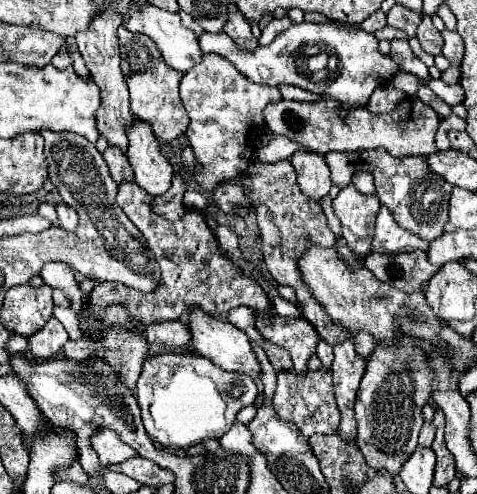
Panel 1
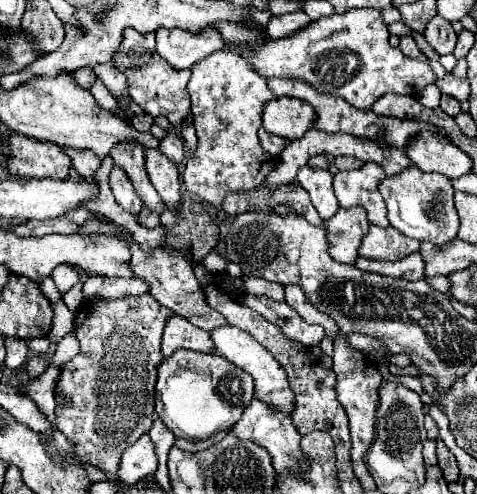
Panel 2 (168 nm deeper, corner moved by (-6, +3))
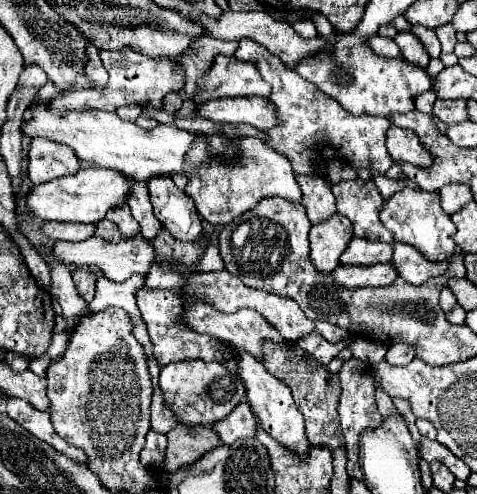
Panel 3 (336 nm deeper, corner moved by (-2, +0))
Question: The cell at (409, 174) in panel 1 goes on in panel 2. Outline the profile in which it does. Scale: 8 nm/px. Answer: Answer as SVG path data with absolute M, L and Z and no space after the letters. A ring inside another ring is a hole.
M410 164L402 172L384 178L378 190L386 202L390 226L400 230L402 234L420 242L428 240L434 246L444 246L458 234L458 214L454 208L454 190L450 178L442 174L422 172L420 168L414 168Z

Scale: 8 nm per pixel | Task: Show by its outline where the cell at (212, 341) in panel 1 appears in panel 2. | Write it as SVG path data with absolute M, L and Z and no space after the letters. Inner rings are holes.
M230 324L226 326L220 326L218 330L212 330L210 332L210 338L214 342L214 350L216 354L228 358L232 364L236 364L238 368L246 370L252 378L254 378L254 384L256 384L256 392L254 396L262 402L268 402L276 408L280 408L284 414L292 414L292 406L294 406L294 394L288 386L288 378L286 378L286 372L282 370L282 366L274 360L274 356L264 348L260 346L250 334L246 334L244 330L240 328L234 328Z

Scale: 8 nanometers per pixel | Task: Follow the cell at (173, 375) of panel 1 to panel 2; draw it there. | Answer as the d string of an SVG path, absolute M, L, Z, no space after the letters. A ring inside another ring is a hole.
M176 350L170 358L162 360L156 370L154 408L176 438L198 442L220 430L230 430L254 398L252 376L218 354Z

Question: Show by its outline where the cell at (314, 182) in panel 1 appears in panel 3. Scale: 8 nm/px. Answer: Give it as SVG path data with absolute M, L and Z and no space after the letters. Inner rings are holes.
M296 175L296 181L302 191L302 205L312 225L336 213L336 199L330 191L330 185L322 177Z

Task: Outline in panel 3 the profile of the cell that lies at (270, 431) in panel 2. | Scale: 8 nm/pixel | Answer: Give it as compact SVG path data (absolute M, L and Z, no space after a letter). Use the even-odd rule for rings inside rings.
M244 401L224 421L216 421L210 427L212 431L218 433L224 445L232 445L238 437L240 439L256 437L256 415L252 413L250 405Z

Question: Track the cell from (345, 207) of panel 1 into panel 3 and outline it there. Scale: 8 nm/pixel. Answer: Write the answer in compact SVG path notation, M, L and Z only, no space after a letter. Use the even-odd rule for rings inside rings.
M332 215L328 221L312 225L310 229L310 257L320 273L330 273L338 267L340 253L344 253L352 239L352 223L344 215Z

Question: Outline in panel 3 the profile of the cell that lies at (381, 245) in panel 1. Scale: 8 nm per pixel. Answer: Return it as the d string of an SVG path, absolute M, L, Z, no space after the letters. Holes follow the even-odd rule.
M352 237L346 251L340 255L340 265L376 265L392 259L392 245Z

